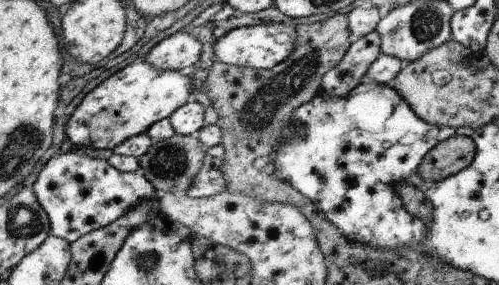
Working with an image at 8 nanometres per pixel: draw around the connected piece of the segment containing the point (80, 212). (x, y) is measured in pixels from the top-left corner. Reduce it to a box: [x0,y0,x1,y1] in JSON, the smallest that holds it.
[31,148,155,243]

